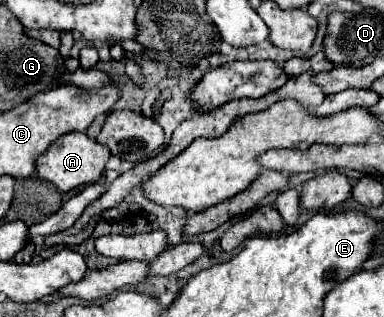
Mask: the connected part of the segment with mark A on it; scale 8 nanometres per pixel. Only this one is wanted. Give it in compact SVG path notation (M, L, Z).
M67 133L59 137L55 143L51 143L51 147L41 157L37 157L35 171L39 177L53 183L57 189L71 191L79 185L89 185L97 181L103 175L109 157L111 153L107 153L107 147L99 145L95 139L89 139L85 133Z

